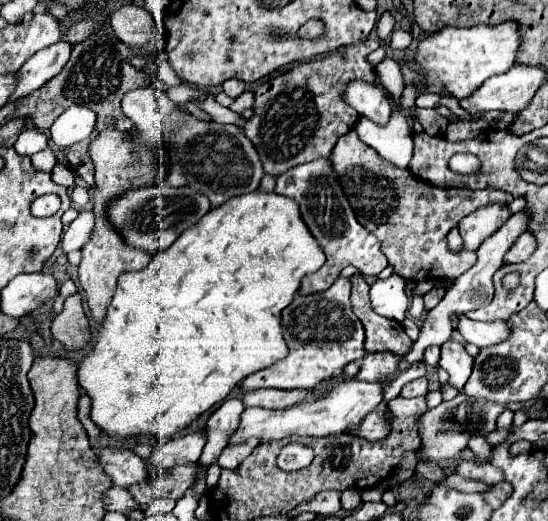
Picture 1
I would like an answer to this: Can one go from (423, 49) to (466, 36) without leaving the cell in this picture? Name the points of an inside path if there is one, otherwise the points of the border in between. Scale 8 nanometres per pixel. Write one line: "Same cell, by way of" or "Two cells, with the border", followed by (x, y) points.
Same cell, by way of (440, 52)

